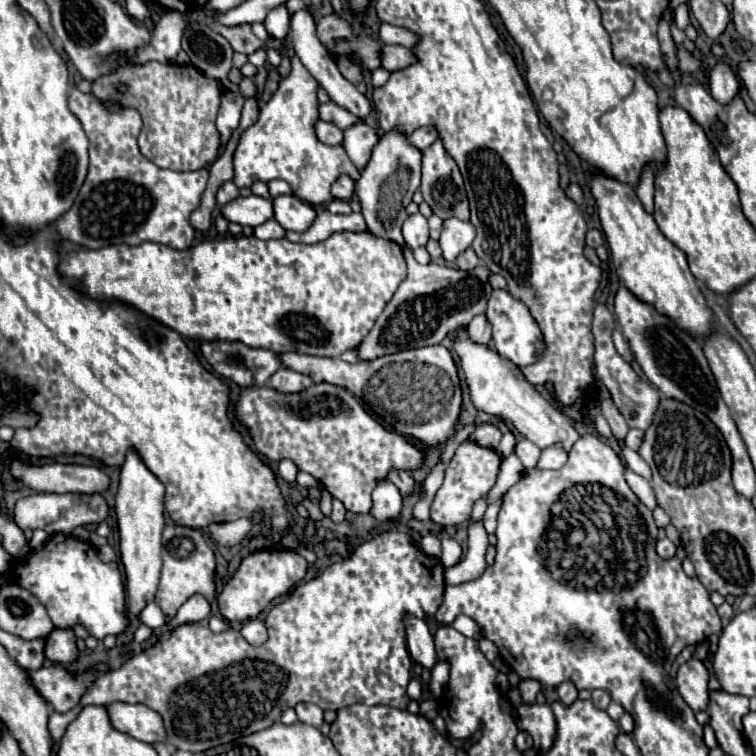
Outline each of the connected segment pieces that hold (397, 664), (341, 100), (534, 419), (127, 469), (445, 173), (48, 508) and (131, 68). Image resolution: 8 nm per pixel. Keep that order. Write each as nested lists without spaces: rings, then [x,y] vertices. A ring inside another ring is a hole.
[[[402,531],[382,533],[376,539],[356,547],[346,561],[338,561],[312,581],[300,583],[286,597],[288,601],[284,599],[282,603],[274,605],[266,617],[270,637],[264,645],[248,645],[246,639],[242,639],[242,635],[234,629],[214,635],[208,627],[184,623],[176,627],[168,639],[158,641],[146,651],[130,657],[120,669],[100,675],[86,691],[78,707],[68,713],[50,713],[48,731],[52,743],[54,747],[60,743],[68,723],[84,705],[110,705],[116,701],[142,703],[158,711],[170,739],[174,743],[186,743],[174,747],[192,753],[268,729],[280,721],[284,709],[296,707],[298,703],[314,703],[324,711],[338,711],[354,703],[368,707],[388,705],[404,711],[410,703],[406,685],[412,671],[412,657],[406,647],[404,617],[414,615],[424,619],[434,615],[442,603],[444,585],[444,567],[440,559],[422,555],[412,537]]]
[[[300,9],[296,13],[290,15],[290,33],[288,33],[288,39],[290,39],[290,45],[294,49],[294,53],[300,57],[300,61],[304,63],[304,67],[312,73],[312,77],[328,91],[330,95],[330,101],[334,101],[336,105],[344,107],[346,111],[350,111],[352,115],[364,119],[368,113],[370,113],[370,101],[356,89],[356,85],[352,85],[348,79],[344,79],[340,75],[338,69],[334,69],[334,59],[332,55],[326,51],[326,47],[320,43],[318,35],[316,35],[316,23],[310,15],[308,9]]]
[[[458,329],[456,333],[458,333],[458,339],[454,343],[454,349],[460,355],[462,371],[470,387],[470,397],[476,409],[488,415],[506,417],[508,423],[512,423],[526,439],[530,439],[540,449],[546,449],[558,443],[568,453],[572,445],[580,439],[580,435],[574,429],[574,425],[568,423],[562,411],[558,407],[552,407],[530,383],[526,383],[524,375],[514,363],[510,363],[508,359],[502,359],[496,351],[490,351],[488,345],[482,347],[482,345],[470,343],[466,329]]]
[[[130,449],[126,453],[122,473],[120,473],[120,487],[116,495],[116,517],[118,517],[118,531],[120,531],[120,553],[126,571],[126,591],[128,591],[128,611],[138,615],[148,601],[154,599],[162,559],[162,531],[164,531],[164,495],[166,489],[160,479],[144,465],[142,457]]]
[[[434,141],[426,151],[422,151],[422,185],[420,185],[420,191],[424,195],[424,201],[430,205],[432,213],[436,213],[442,221],[446,221],[450,217],[456,217],[460,221],[470,221],[468,197],[466,197],[462,175],[458,171],[456,161],[446,153],[446,149],[440,141]]]
[[[34,493],[18,499],[14,507],[14,523],[20,529],[44,529],[48,535],[64,533],[70,535],[80,525],[92,525],[102,523],[108,519],[108,505],[102,499],[102,495],[78,495],[78,493]]]
[[[148,61],[142,65],[122,65],[116,73],[108,73],[98,77],[92,83],[92,95],[98,101],[114,101],[122,107],[132,107],[142,115],[142,133],[138,137],[140,153],[150,159],[158,167],[168,167],[172,171],[196,171],[210,165],[218,157],[220,149],[220,133],[216,129],[216,113],[220,107],[220,91],[212,79],[206,79],[192,65],[176,65],[176,63],[158,63]],[[118,85],[124,85],[126,91],[120,91]]]

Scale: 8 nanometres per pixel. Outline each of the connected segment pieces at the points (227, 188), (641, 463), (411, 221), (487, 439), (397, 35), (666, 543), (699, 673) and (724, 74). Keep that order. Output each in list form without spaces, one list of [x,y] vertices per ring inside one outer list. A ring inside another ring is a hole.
[[[228,181],[228,183],[224,183],[224,185],[218,189],[216,199],[218,199],[218,205],[222,207],[222,205],[226,205],[226,203],[234,201],[238,195],[240,195],[240,193],[238,193],[238,189],[234,187],[234,183],[232,183],[232,181]]]
[[[624,445],[624,447],[620,447],[620,455],[622,455],[624,463],[626,463],[634,473],[650,479],[650,467],[646,467],[646,461],[644,461],[636,451],[632,451],[630,447]]]
[[[420,213],[410,215],[404,225],[402,225],[402,235],[406,239],[408,247],[420,247],[426,245],[428,241],[428,225],[426,225],[426,217],[422,217]]]
[[[482,423],[476,427],[476,431],[468,437],[468,441],[474,441],[482,447],[498,447],[498,441],[500,441],[502,433],[492,425],[492,423]]]
[[[382,23],[380,25],[380,33],[378,33],[382,43],[394,43],[394,45],[404,45],[404,47],[412,48],[414,43],[418,43],[418,36],[412,35],[410,31],[406,31],[404,27],[396,27],[396,25],[388,25]]]
[[[660,539],[658,541],[658,545],[656,545],[656,551],[658,551],[658,555],[660,557],[664,557],[664,559],[668,559],[668,557],[672,557],[674,553],[676,553],[676,547],[674,547],[674,543],[670,541],[670,539]]]
[[[696,657],[680,665],[676,671],[678,693],[694,711],[708,707],[708,677],[708,669]]]
[[[720,61],[712,71],[710,71],[710,95],[722,103],[728,105],[738,93],[738,77],[734,73],[734,69]]]

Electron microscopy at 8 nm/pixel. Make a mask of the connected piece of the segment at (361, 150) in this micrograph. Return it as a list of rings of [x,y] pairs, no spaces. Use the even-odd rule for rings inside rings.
[[[358,121],[354,125],[350,125],[348,129],[344,129],[344,149],[348,153],[348,157],[352,159],[352,163],[362,171],[362,167],[366,167],[366,163],[370,161],[372,149],[378,143],[378,135],[372,127],[368,127],[364,121]]]

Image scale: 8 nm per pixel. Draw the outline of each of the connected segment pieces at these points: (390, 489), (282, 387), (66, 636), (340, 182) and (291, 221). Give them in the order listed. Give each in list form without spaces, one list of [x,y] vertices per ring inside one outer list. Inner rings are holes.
[[[382,479],[376,483],[372,491],[372,501],[374,501],[372,517],[376,517],[378,521],[394,519],[402,513],[402,493],[388,479]]]
[[[282,367],[272,375],[270,387],[276,389],[278,393],[302,393],[308,387],[312,387],[312,379],[302,373],[290,371],[288,367]]]
[[[54,629],[46,637],[46,657],[54,663],[72,663],[78,657],[72,629]]]
[[[340,175],[340,177],[336,179],[336,183],[332,185],[332,195],[334,195],[336,199],[348,201],[348,199],[352,197],[352,193],[354,193],[354,181],[352,181],[348,175]]]
[[[282,195],[274,199],[274,219],[286,231],[306,231],[314,223],[316,215],[316,209],[296,195]]]

